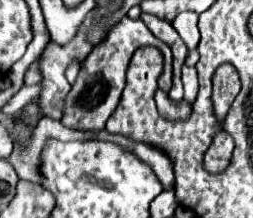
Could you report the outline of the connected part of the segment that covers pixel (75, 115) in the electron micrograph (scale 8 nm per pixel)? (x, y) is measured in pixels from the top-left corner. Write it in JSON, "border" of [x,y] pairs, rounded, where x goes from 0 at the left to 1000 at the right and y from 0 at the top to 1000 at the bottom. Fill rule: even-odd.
{"border":[[[490,73],[427,147],[427,165],[395,202],[372,211],[372,229],[324,284],[308,358],[300,358],[300,376],[285,385],[277,422],[253,450],[253,505],[245,505],[245,541],[237,541],[237,560],[253,578],[269,578],[285,596],[372,596],[372,606],[411,596],[419,550],[435,541],[435,523],[466,486],[474,431],[482,431],[490,385],[498,385],[506,284],[522,266],[522,239],[545,211],[617,211],[617,220],[640,229],[640,248],[648,248],[648,330],[640,330],[640,358],[632,358],[632,404],[648,422],[672,422],[672,404],[680,404],[680,239],[672,239],[672,220],[640,183],[601,165],[561,92],[522,92],[522,83]],[[411,376],[419,376],[427,404],[411,404]]]}

